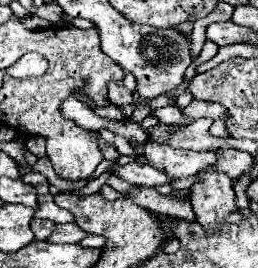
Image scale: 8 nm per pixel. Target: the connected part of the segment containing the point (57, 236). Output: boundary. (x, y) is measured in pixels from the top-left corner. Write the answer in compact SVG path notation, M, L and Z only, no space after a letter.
M76 223L56 225L56 229L48 241L52 241L52 243L80 243L86 235L88 233L82 233L82 229Z

